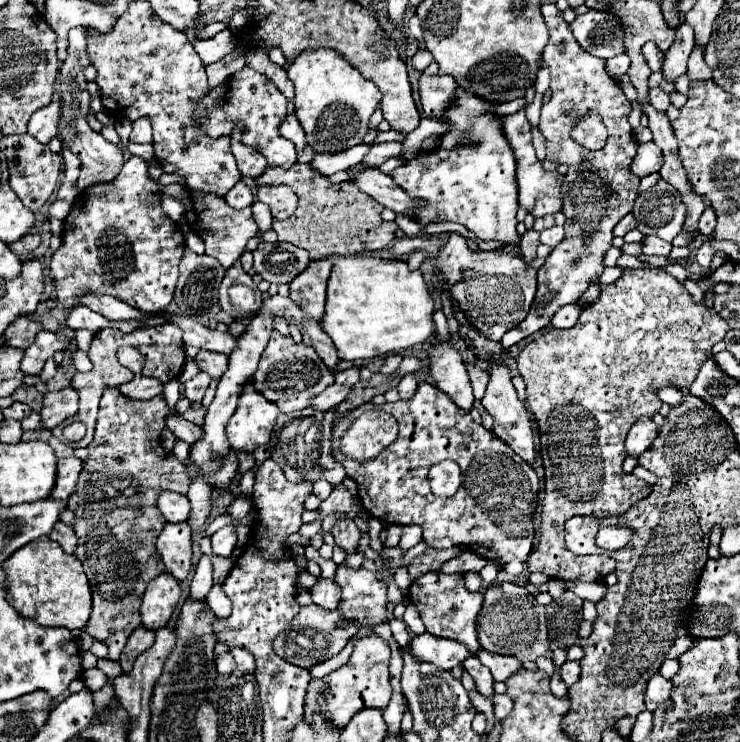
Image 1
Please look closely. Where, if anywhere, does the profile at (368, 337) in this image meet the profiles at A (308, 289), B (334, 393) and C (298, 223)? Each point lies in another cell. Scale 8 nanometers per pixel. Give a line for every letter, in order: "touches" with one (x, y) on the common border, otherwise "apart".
A: touches (326, 290)
B: apart
C: touches (350, 255)

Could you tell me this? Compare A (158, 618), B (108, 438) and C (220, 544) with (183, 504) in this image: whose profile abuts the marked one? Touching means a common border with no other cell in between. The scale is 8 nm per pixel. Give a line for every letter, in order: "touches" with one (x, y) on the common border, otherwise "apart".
A: apart
B: touches (157, 501)
C: apart

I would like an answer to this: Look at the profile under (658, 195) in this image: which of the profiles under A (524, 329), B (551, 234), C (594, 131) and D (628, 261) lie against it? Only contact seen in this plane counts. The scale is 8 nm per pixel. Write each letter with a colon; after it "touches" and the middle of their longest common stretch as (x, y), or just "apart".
A: touches (634, 203)
B: apart
C: apart
D: apart

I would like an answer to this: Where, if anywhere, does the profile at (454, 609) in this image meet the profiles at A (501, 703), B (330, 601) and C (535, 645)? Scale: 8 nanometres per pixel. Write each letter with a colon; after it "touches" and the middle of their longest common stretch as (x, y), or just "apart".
A: apart
B: apart
C: touches (476, 622)

